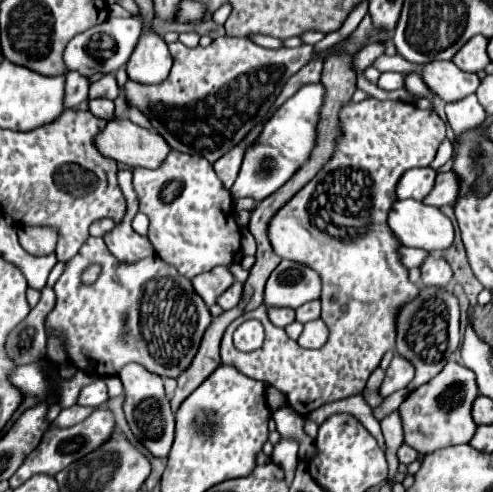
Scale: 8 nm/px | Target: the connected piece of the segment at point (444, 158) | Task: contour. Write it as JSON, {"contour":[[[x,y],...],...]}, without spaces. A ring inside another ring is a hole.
{"contour":[[[445,140],[445,142],[439,146],[437,156],[435,156],[435,160],[431,162],[431,168],[439,170],[445,162],[449,162],[449,160],[451,160],[451,156],[453,156],[453,144],[451,144],[449,140]]]}

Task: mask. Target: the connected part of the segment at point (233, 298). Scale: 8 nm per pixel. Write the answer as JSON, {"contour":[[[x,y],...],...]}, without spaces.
{"contour":[[[235,280],[219,298],[217,298],[217,304],[223,308],[223,310],[231,310],[239,298],[241,298],[241,292],[243,292],[243,284],[239,280]]]}

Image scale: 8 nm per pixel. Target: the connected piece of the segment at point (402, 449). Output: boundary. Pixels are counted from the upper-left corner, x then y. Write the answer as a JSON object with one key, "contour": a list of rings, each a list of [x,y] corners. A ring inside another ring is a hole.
{"contour":[[[401,444],[399,446],[399,450],[397,450],[397,456],[399,456],[399,462],[403,462],[403,464],[409,464],[409,462],[413,462],[413,460],[417,460],[419,458],[419,452],[415,450],[415,448],[411,448],[409,444]]]}

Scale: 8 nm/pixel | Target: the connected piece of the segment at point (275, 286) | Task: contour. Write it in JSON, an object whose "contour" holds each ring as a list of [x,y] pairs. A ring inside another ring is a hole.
{"contour":[[[281,260],[265,284],[265,304],[271,308],[299,308],[321,294],[319,274],[303,264]]]}

